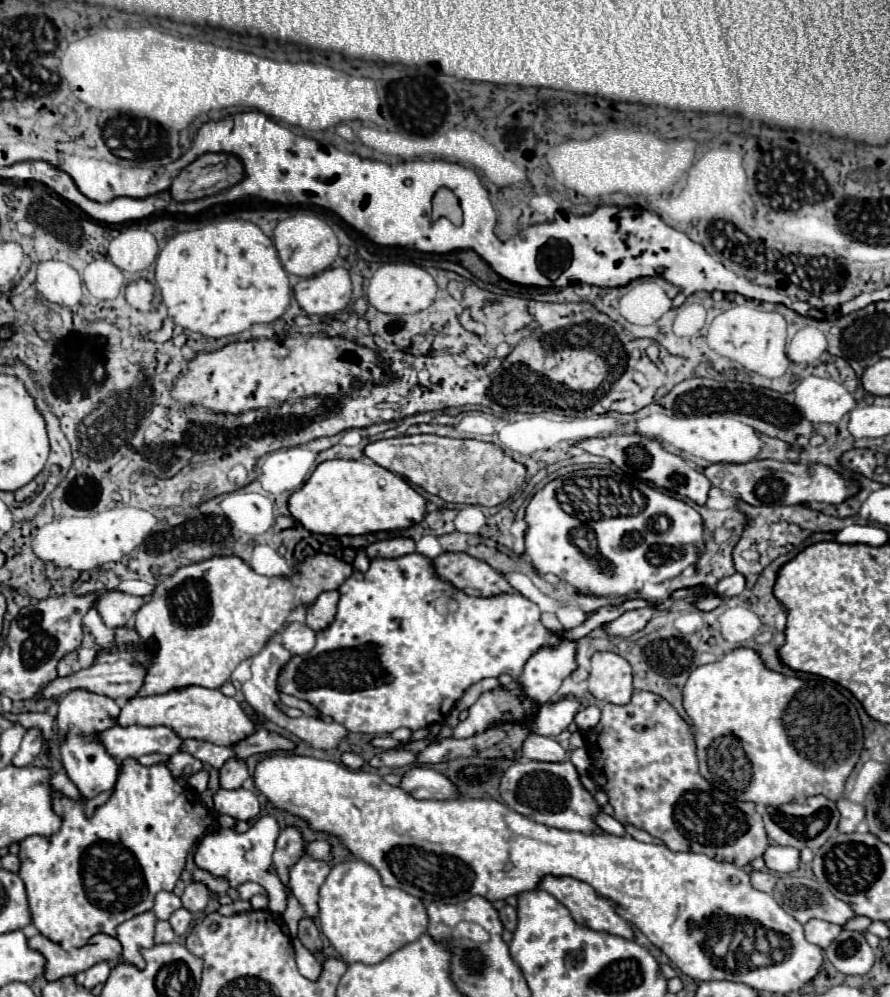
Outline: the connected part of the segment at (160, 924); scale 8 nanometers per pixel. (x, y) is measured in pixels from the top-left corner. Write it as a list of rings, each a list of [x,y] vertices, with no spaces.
[[[157,921],[157,927],[155,927],[155,943],[173,943],[173,941],[177,941],[177,935],[171,929],[169,921]]]

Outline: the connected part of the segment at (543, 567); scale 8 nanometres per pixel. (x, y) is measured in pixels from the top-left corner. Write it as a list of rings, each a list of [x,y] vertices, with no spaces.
[[[605,467],[605,469],[583,469],[583,471],[575,471],[575,473],[569,473],[569,475],[563,475],[563,477],[557,477],[553,481],[549,481],[541,491],[537,491],[527,507],[527,513],[525,513],[525,521],[527,521],[527,533],[525,533],[525,545],[527,545],[527,555],[531,557],[531,563],[533,567],[539,571],[539,573],[553,573],[557,577],[561,577],[561,581],[577,587],[577,589],[583,589],[583,591],[589,591],[597,597],[627,597],[631,593],[637,593],[643,589],[645,583],[663,583],[663,581],[669,581],[677,575],[681,575],[681,571],[689,565],[695,565],[699,555],[703,553],[703,521],[701,521],[701,515],[689,507],[685,501],[681,499],[675,499],[671,495],[665,495],[661,491],[657,491],[651,483],[635,477],[635,475],[627,475],[625,471],[621,471],[619,467]]]

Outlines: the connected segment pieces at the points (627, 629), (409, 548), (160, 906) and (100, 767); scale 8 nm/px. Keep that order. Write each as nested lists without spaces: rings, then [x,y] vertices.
[[[645,607],[645,609],[635,609],[635,611],[625,611],[621,617],[617,617],[615,621],[603,623],[601,629],[613,637],[629,637],[635,631],[641,631],[647,621],[655,615],[657,611],[653,607]]]
[[[391,537],[391,539],[383,539],[383,541],[375,541],[371,545],[367,545],[367,555],[369,559],[373,557],[395,557],[395,555],[407,555],[407,553],[415,553],[415,541],[409,537]]]
[[[161,891],[157,897],[155,897],[155,905],[153,905],[153,911],[155,911],[155,917],[157,919],[169,919],[169,915],[181,907],[181,899],[175,895],[175,893],[169,893],[169,891]]]
[[[73,689],[59,699],[59,715],[57,715],[57,731],[59,731],[59,749],[61,761],[69,779],[77,785],[85,799],[91,799],[103,791],[111,791],[117,781],[117,761],[93,741],[93,733],[113,727],[111,715],[119,715],[119,705],[105,695],[91,693],[85,689]]]

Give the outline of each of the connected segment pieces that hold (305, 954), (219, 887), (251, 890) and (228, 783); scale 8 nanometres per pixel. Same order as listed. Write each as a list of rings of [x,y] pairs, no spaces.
[[[297,937],[293,939],[293,947],[295,947],[295,961],[297,961],[297,967],[299,967],[299,973],[305,975],[307,979],[315,981],[315,979],[319,977],[319,973],[321,973],[321,963],[319,963],[319,959],[317,959],[313,953],[309,953],[309,951],[301,945],[301,941],[299,941]]]
[[[199,867],[193,871],[193,879],[203,881],[203,883],[209,887],[211,893],[225,893],[225,891],[229,889],[229,883],[227,883],[225,879],[215,879],[213,875],[209,875],[207,871],[203,871],[203,869],[199,869]]]
[[[243,883],[241,887],[237,887],[237,891],[239,891],[241,899],[245,899],[245,901],[249,901],[253,895],[265,895],[267,897],[267,891],[259,883]]]
[[[239,757],[227,759],[225,765],[219,769],[219,779],[221,779],[223,789],[239,789],[247,777],[249,777],[247,763]]]

